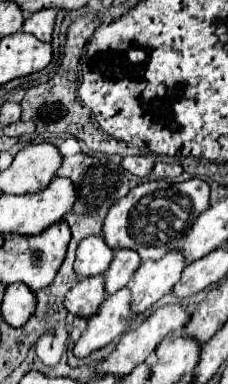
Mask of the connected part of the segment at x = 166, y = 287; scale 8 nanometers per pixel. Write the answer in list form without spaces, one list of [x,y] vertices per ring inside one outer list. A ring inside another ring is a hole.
[[[179,251],[167,253],[159,261],[143,261],[129,281],[133,315],[145,313],[153,303],[171,291],[183,271],[183,257]]]

